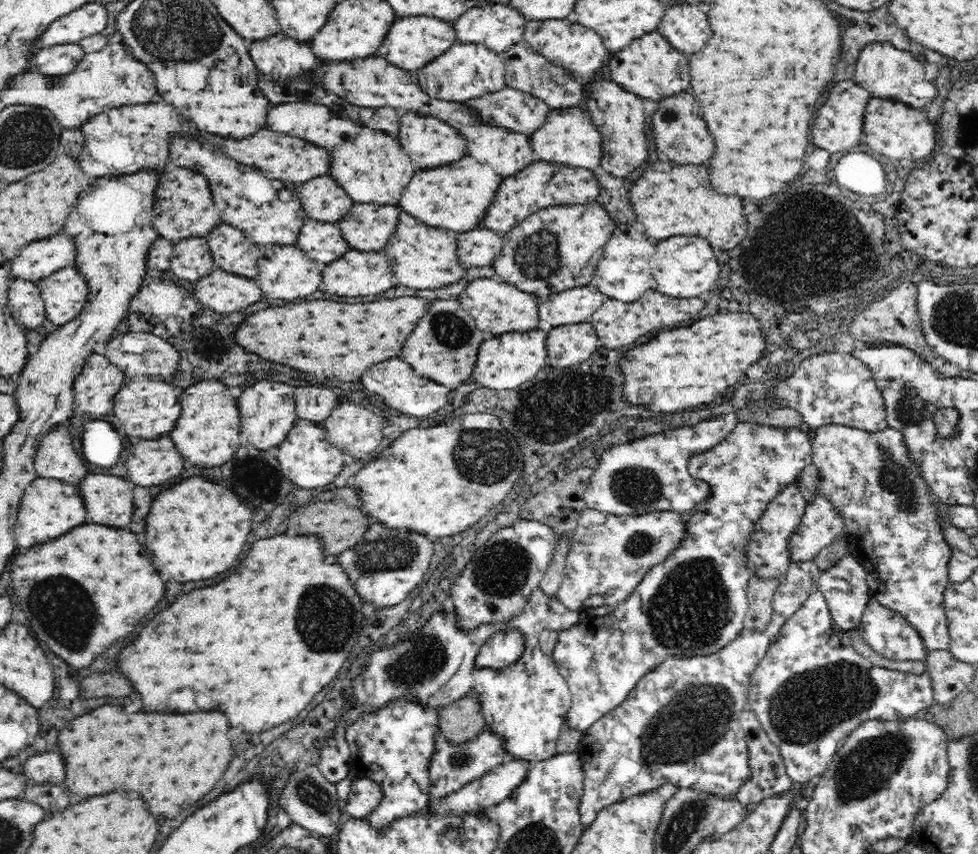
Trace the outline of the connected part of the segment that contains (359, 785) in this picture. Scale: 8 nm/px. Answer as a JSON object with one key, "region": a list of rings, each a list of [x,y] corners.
{"region":[[[350,775],[349,795],[346,799],[346,812],[354,818],[365,818],[380,800],[380,789],[375,782]]]}

